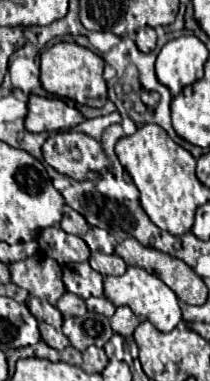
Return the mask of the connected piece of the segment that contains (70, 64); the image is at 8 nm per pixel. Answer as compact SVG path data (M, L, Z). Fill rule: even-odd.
M56 43L52 45L50 49L46 49L42 55L40 55L40 81L42 81L42 87L52 93L52 95L58 95L58 97L64 97L64 99L72 99L80 105L88 105L88 107L104 107L104 103L108 101L108 87L106 87L106 81L102 77L102 71L104 71L104 59L86 49L86 47L80 47L76 43Z

